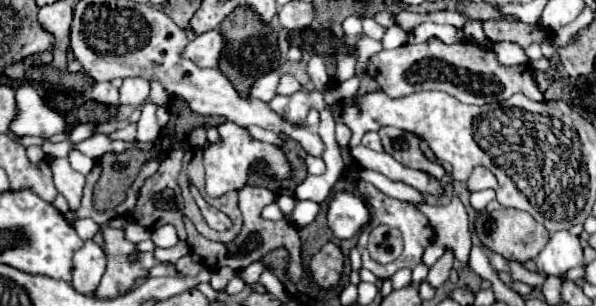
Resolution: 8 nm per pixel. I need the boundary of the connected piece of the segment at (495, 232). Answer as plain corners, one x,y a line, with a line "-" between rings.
499,209
493,213
479,213
479,217
475,221
475,231
477,231
483,247
503,255
509,261
519,261
519,263
535,259
549,241
547,229
543,225
539,225
529,213
519,211
519,209

